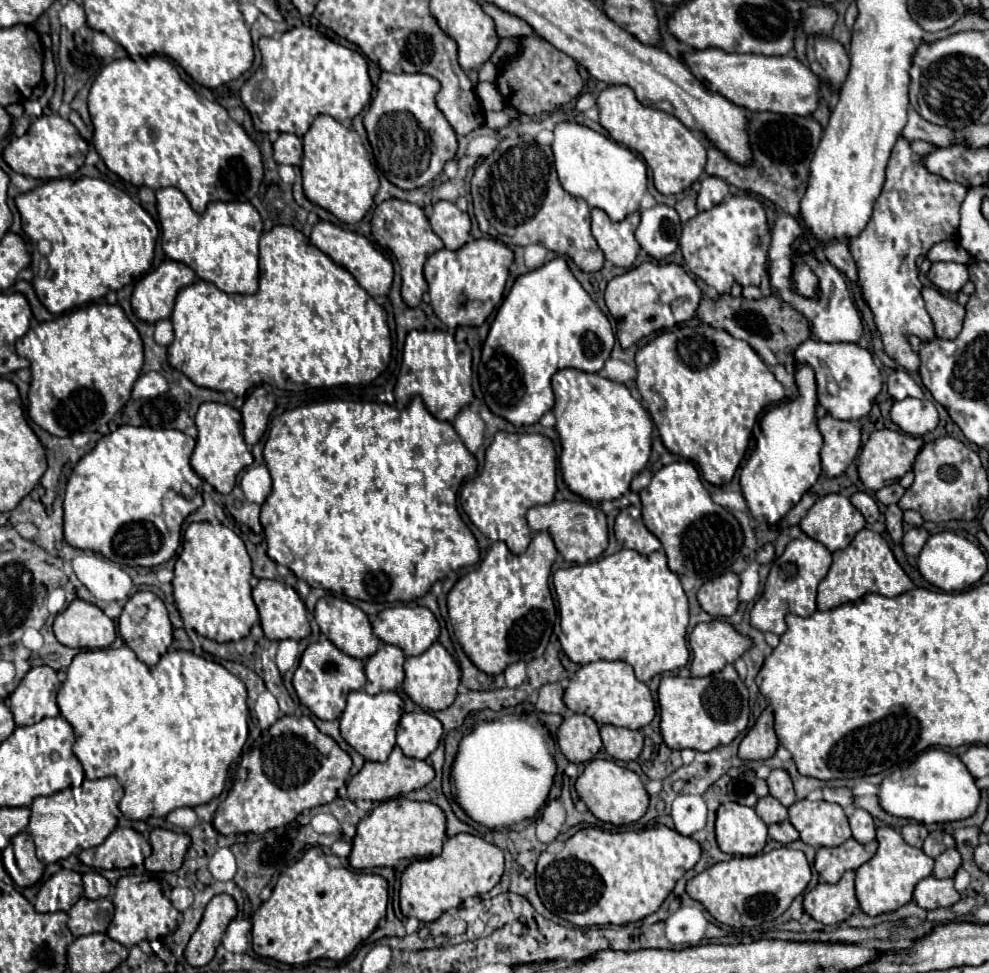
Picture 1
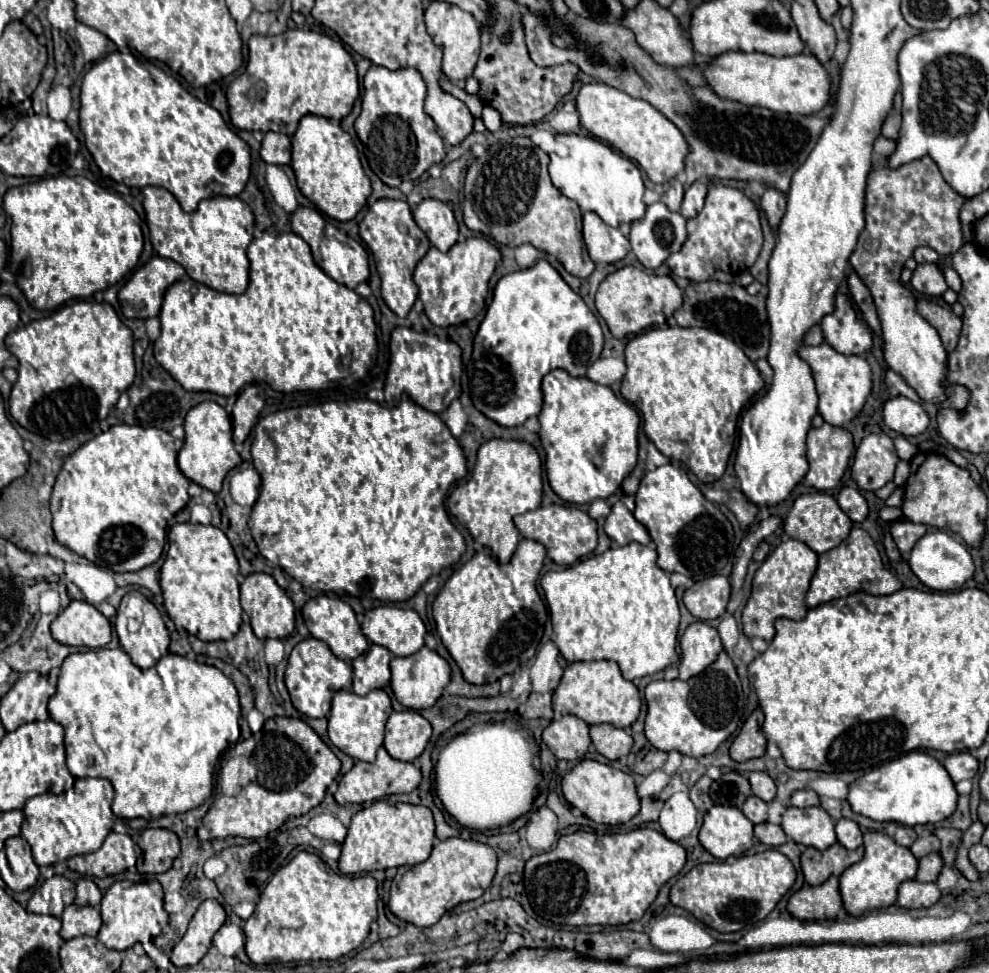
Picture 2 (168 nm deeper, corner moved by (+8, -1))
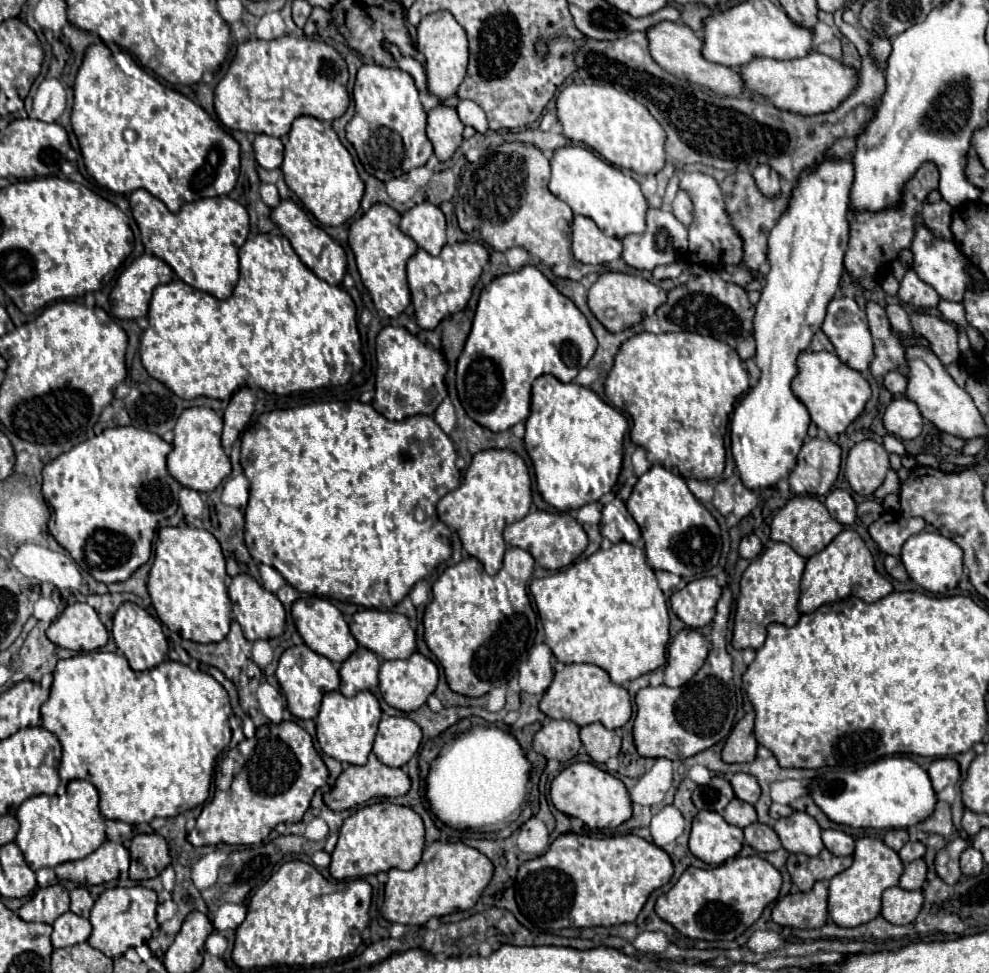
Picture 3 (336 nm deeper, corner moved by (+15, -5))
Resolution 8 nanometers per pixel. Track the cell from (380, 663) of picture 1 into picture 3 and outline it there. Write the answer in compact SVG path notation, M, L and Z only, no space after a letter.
M359 647L339 669L341 675L341 693L345 697L355 697L359 691L377 687L377 675L379 675L379 657L365 649Z

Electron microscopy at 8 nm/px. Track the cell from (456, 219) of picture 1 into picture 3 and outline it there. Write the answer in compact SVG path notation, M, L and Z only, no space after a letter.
M423 201L413 209L405 211L401 215L399 227L405 235L415 239L415 243L431 255L437 255L447 243L445 215L437 205L429 201Z

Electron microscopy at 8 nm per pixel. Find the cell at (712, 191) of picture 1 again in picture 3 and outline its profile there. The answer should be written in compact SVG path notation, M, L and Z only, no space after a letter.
M679 191L673 201L673 215L683 223L689 225L693 219L693 203L685 191Z

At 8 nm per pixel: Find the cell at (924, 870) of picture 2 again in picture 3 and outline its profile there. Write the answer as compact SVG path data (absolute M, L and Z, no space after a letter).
M917 859L917 861L911 861L905 865L905 871L901 875L901 881L899 881L899 887L907 889L907 891L915 891L915 889L921 889L923 883L925 883L925 877L927 877L927 865L923 859Z

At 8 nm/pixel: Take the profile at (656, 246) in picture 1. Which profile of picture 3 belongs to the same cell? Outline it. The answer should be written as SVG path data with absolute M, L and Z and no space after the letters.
M649 209L647 211L647 229L641 235L627 235L623 239L623 259L627 265L639 271L653 271L659 265L669 265L681 259L687 251L687 227L681 225L673 213L663 209Z

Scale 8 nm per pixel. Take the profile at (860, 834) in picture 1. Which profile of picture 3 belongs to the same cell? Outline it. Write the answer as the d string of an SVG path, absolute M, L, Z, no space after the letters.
M825 829L823 843L833 855L851 855L853 853L853 837L839 829Z

